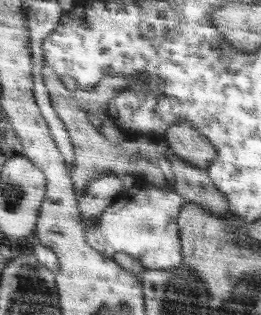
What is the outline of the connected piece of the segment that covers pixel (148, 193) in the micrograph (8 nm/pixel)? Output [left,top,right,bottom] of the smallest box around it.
[85,184,189,269]

